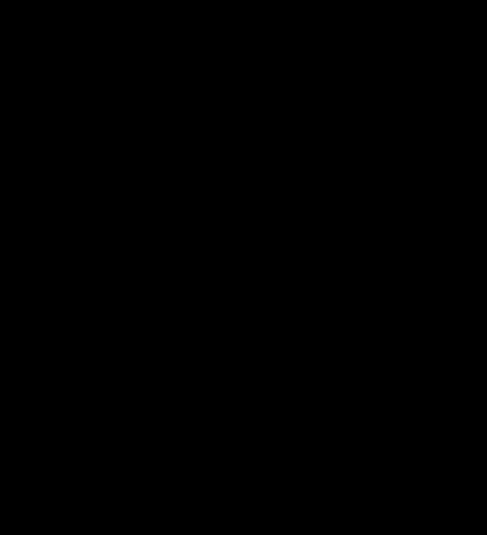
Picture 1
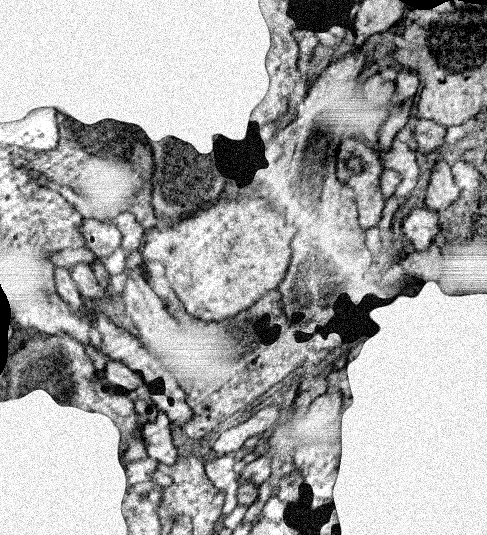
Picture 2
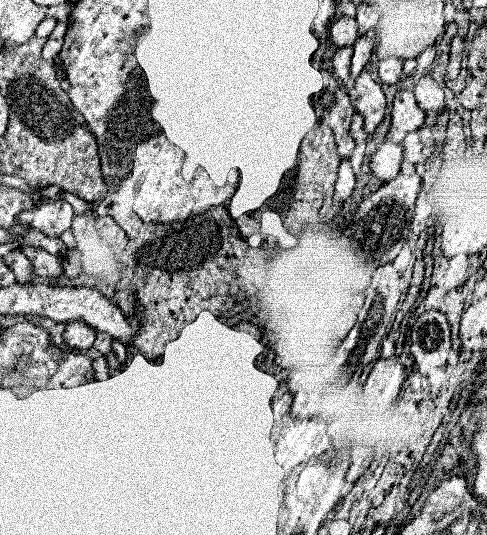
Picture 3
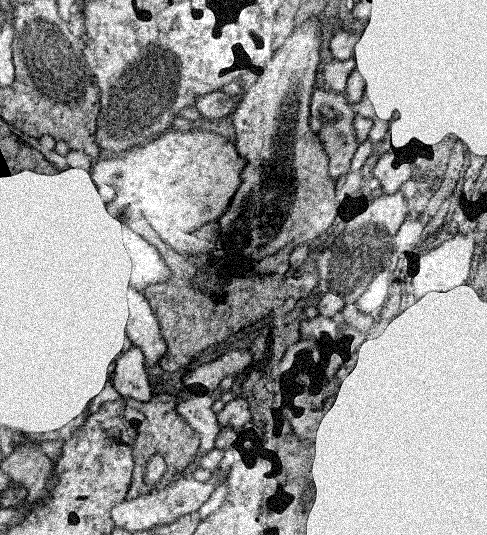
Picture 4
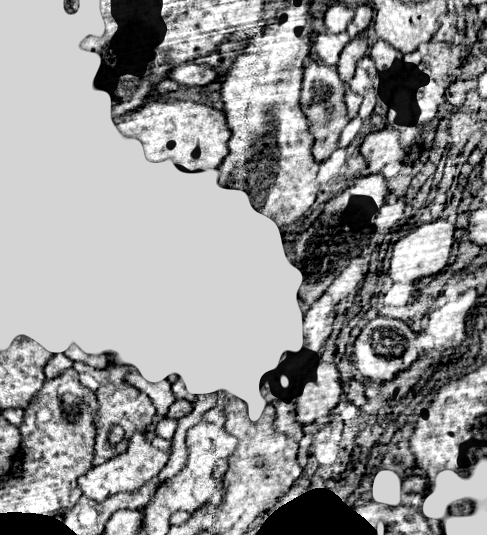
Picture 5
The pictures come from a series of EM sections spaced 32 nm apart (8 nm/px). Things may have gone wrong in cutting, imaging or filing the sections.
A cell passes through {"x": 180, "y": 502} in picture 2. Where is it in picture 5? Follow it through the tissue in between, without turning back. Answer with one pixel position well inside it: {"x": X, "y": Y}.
{"x": 119, "y": 404}

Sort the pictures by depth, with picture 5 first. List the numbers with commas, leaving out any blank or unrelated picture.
5, 4, 2, 3

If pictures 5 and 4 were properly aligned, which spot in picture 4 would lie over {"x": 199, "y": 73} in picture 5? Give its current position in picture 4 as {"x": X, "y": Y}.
{"x": 219, "y": 102}

